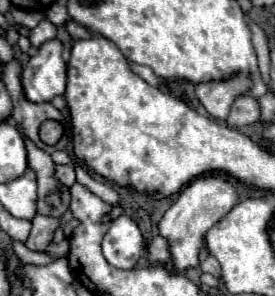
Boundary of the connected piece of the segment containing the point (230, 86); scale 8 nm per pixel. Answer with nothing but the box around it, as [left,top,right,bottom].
[196,73,250,119]

